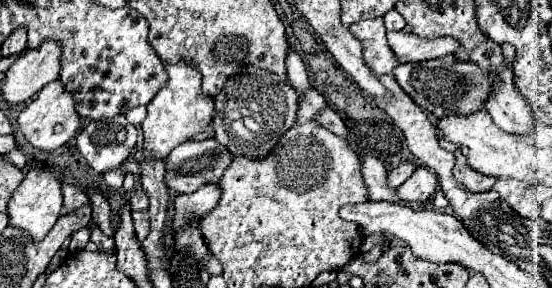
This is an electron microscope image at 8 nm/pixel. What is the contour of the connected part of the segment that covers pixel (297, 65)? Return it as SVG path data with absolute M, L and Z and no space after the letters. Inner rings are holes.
M288 48L288 52L286 52L286 72L288 72L288 78L290 78L292 86L296 88L296 92L300 92L300 100L304 100L304 92L310 86L310 80L304 70L304 62L292 48Z

